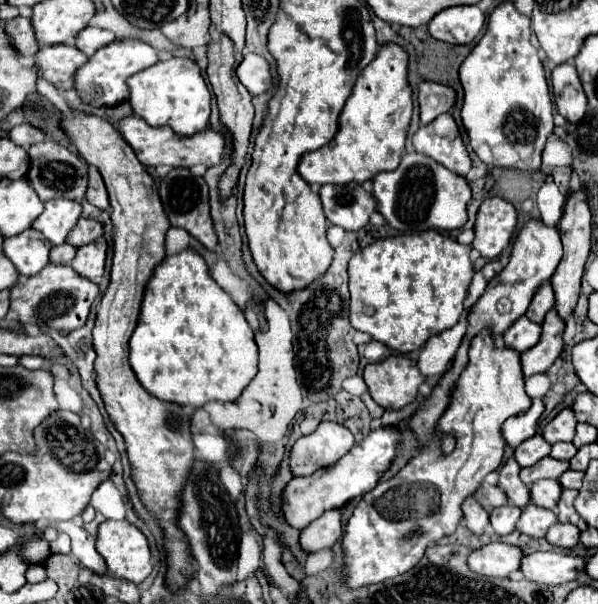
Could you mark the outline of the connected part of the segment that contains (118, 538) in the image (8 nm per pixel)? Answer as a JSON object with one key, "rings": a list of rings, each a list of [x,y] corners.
{"rings":[[[104,521],[98,527],[98,535],[96,535],[96,551],[104,557],[106,561],[106,569],[110,577],[118,577],[118,579],[128,579],[132,583],[142,583],[150,571],[152,571],[152,563],[150,563],[150,547],[146,537],[128,521]]]}

